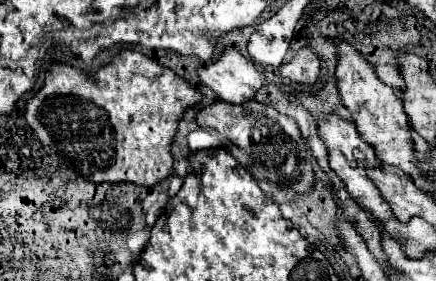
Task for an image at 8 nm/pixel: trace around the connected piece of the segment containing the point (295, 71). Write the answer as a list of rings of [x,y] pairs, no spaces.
[[[299,50],[295,58],[281,68],[281,74],[289,82],[301,82],[301,84],[313,84],[319,76],[319,58],[311,50]]]

